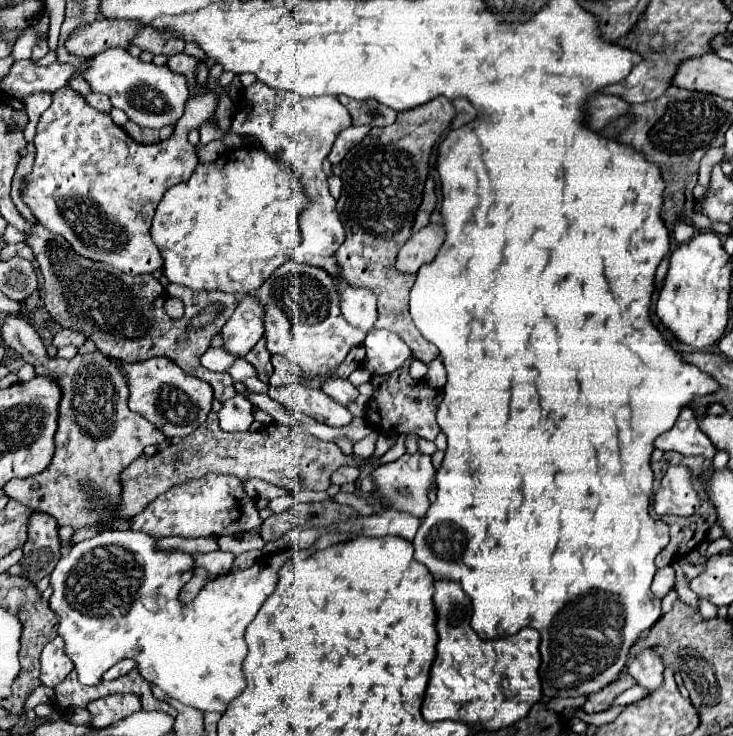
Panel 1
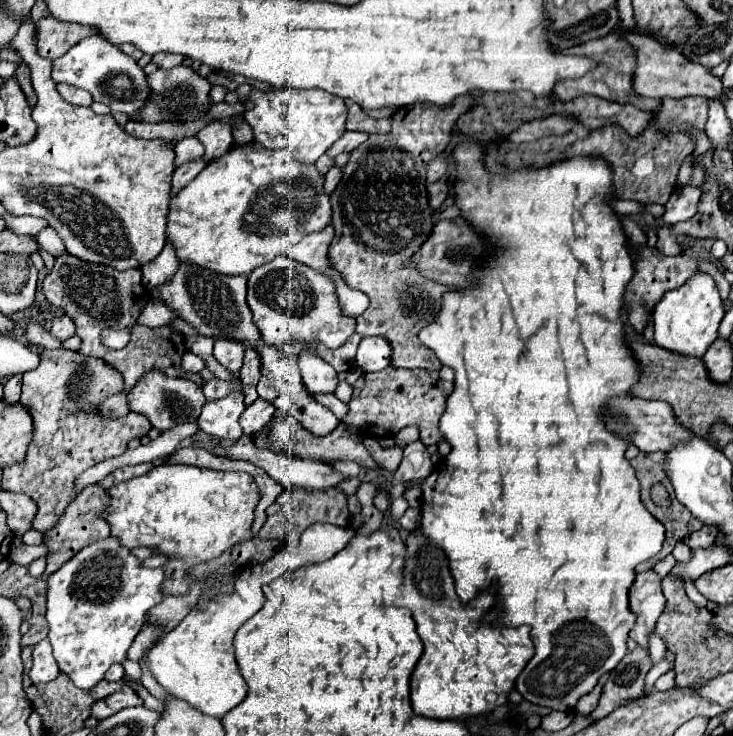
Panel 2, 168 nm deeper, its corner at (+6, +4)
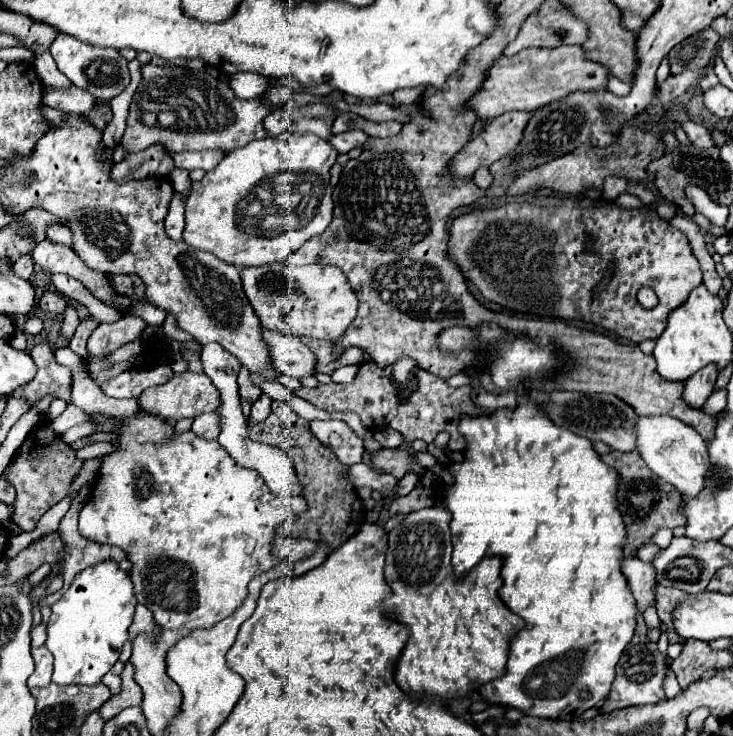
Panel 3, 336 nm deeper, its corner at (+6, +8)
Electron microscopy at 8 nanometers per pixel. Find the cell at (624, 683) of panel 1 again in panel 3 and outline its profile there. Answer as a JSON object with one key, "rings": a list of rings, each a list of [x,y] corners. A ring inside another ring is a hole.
{"rings":[[[635,635],[633,641],[625,647],[619,663],[617,663],[617,677],[611,685],[611,693],[607,695],[601,713],[611,713],[615,709],[631,707],[631,705],[647,705],[657,703],[665,699],[665,693],[661,689],[661,681],[665,675],[665,659],[657,651],[657,643],[653,643],[647,635],[639,637]]]}

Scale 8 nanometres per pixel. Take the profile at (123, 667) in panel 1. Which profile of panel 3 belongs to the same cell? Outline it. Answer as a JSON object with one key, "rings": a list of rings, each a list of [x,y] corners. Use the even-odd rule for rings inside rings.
{"rings":[[[117,661],[117,663],[111,667],[111,671],[109,671],[109,673],[105,673],[105,677],[103,677],[103,683],[111,689],[111,693],[113,693],[113,695],[121,689],[121,679],[119,679],[121,671],[123,671],[123,663],[121,663],[121,661]]]}

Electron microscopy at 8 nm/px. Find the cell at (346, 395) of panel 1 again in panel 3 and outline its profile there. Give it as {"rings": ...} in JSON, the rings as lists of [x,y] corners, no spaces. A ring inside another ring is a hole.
{"rings":[[[263,329],[263,337],[271,349],[271,361],[281,369],[281,373],[293,379],[315,375],[315,353],[301,339],[267,329]]]}

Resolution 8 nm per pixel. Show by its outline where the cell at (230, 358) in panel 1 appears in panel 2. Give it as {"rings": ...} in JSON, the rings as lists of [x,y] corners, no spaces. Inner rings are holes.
{"rings":[[[185,353],[183,355],[183,363],[181,363],[181,367],[187,371],[187,373],[197,373],[197,371],[201,371],[201,369],[205,369],[205,363],[203,363],[203,359],[201,357],[197,357],[195,353]]]}

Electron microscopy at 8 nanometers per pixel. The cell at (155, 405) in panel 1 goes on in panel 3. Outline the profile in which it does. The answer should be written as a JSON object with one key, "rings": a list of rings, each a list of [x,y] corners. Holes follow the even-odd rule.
{"rings":[[[181,373],[175,375],[171,381],[163,383],[163,385],[153,385],[149,389],[145,389],[139,397],[139,407],[155,417],[165,419],[167,423],[175,423],[183,417],[197,417],[203,411],[215,411],[219,407],[219,391],[215,389],[215,385],[211,383],[211,379],[207,375],[197,375],[197,373]]]}

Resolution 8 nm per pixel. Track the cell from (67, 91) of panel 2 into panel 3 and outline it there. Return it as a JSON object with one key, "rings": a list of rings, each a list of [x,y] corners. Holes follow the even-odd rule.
{"rings":[[[43,53],[43,55],[35,57],[35,63],[33,63],[33,65],[35,65],[37,77],[39,77],[45,85],[49,85],[49,87],[53,87],[53,89],[59,89],[59,91],[73,87],[73,83],[71,83],[63,73],[59,73],[57,63],[53,61],[53,57],[51,57],[49,53]]]}

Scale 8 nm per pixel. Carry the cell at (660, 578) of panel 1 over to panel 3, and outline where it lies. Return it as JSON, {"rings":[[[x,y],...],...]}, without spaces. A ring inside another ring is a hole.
{"rings":[[[625,559],[623,563],[623,575],[627,577],[627,583],[631,587],[631,593],[635,597],[635,607],[643,615],[647,607],[655,605],[655,567],[649,563],[643,563],[641,559]]]}

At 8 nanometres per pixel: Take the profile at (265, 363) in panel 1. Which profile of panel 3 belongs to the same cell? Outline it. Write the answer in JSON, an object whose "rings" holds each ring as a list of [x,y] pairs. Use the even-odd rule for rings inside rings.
{"rings":[[[241,367],[241,373],[239,373],[239,397],[241,397],[241,409],[243,409],[243,415],[249,419],[249,411],[251,411],[251,405],[259,399],[261,395],[261,389],[249,379],[249,369]]]}

